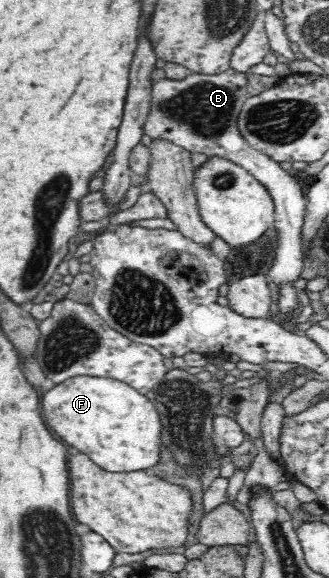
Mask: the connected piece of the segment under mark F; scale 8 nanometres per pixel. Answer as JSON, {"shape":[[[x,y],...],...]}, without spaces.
{"shape":[[[78,375],[42,395],[42,417],[68,445],[94,459],[103,470],[126,472],[156,465],[162,439],[160,416],[145,395],[126,383],[106,377]]]}

